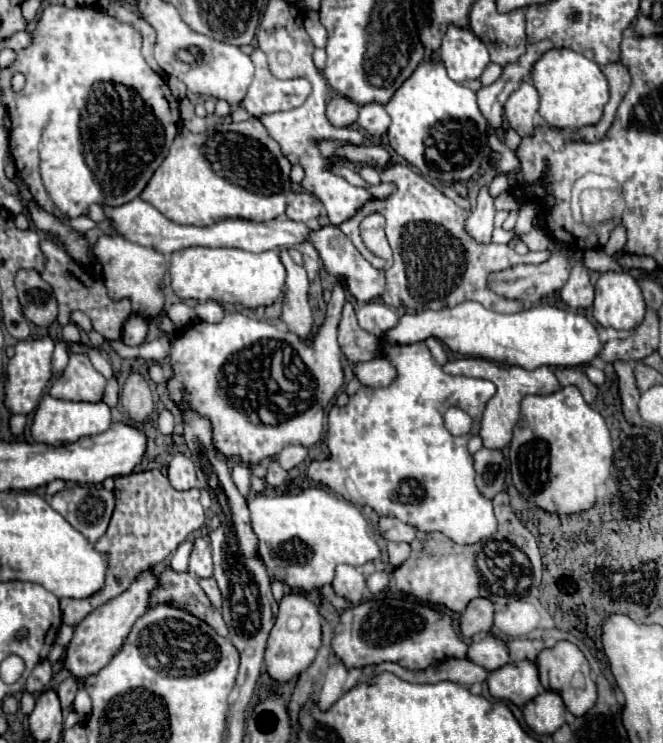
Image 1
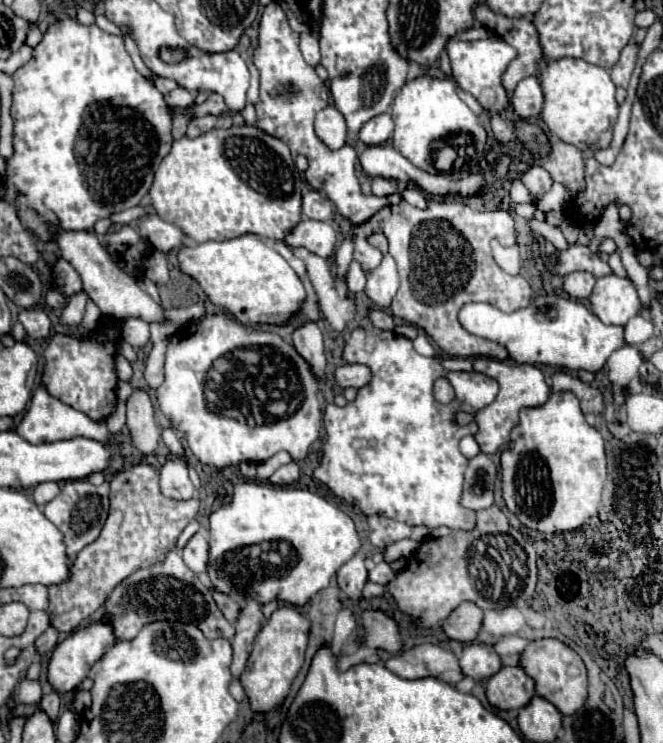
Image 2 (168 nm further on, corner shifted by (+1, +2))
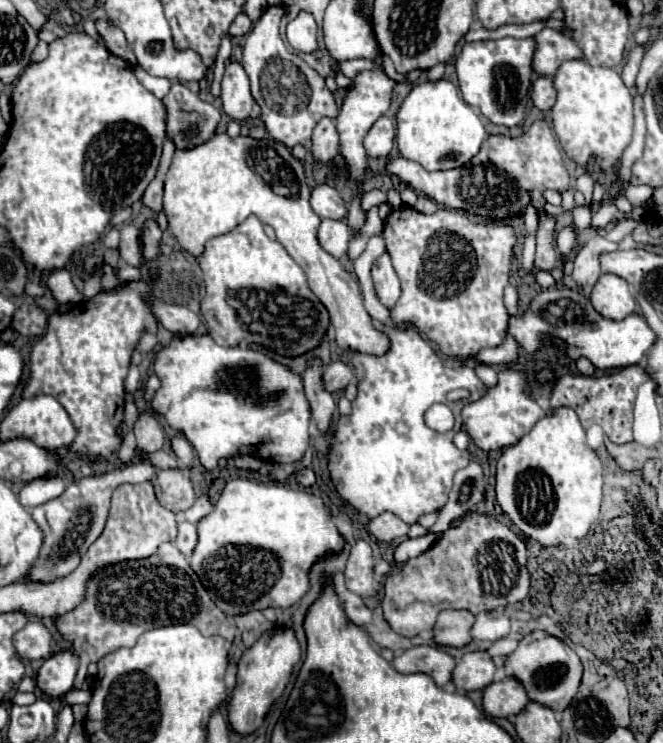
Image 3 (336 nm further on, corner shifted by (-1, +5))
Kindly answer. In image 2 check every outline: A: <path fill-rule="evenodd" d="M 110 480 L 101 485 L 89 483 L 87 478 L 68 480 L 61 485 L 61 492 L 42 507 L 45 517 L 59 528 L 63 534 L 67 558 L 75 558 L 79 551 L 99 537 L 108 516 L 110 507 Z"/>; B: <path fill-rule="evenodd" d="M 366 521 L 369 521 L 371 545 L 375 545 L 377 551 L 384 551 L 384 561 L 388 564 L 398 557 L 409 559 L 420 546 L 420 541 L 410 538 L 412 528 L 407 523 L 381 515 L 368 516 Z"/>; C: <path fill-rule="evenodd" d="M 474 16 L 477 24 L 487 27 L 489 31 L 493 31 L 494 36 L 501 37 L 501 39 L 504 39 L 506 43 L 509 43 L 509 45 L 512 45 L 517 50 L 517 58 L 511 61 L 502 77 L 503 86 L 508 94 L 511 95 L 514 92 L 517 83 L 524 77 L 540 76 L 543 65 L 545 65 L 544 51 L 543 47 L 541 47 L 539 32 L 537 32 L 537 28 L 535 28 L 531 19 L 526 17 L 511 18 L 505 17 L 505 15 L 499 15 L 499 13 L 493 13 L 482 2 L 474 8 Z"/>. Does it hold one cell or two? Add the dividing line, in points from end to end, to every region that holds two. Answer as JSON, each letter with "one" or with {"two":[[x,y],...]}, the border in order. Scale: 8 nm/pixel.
{"A":"one","B":{"two":[[409,538],[405,537],[395,540],[382,550]]},"C":"one"}

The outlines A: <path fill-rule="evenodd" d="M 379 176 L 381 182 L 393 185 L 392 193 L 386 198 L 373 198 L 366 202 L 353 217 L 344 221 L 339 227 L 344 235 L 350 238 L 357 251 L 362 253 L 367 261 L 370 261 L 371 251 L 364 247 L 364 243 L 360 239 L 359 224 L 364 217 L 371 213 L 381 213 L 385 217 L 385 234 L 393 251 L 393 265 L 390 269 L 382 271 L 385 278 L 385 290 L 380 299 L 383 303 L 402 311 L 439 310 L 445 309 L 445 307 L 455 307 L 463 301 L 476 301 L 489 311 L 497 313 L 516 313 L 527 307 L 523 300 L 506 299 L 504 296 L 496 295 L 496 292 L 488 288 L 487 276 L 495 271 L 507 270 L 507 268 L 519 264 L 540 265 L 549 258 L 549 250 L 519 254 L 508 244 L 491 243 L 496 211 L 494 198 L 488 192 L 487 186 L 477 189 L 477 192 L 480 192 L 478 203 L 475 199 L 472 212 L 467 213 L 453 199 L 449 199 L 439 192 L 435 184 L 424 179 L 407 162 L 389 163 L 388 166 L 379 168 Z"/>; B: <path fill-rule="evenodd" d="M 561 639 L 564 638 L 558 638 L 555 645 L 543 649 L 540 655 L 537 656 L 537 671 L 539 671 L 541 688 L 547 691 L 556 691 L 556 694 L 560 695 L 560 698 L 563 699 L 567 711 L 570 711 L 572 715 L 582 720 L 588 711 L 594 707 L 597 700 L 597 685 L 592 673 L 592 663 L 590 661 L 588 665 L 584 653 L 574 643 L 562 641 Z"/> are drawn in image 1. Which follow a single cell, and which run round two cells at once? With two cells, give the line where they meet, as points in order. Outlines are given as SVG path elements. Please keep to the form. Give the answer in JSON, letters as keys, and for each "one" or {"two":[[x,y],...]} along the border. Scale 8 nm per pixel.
{"A":{"two":[[469,213],[465,218],[464,230],[476,242],[490,243]]},"B":"one"}

